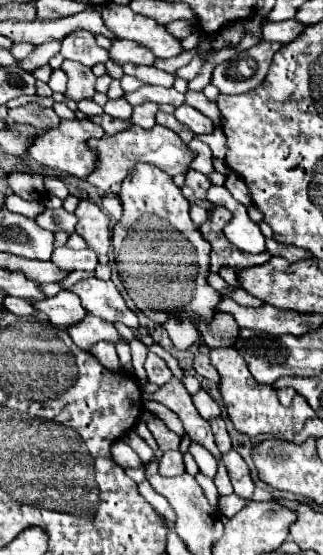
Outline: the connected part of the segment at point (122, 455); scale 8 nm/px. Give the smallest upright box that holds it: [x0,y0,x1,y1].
[111,444,141,468]

